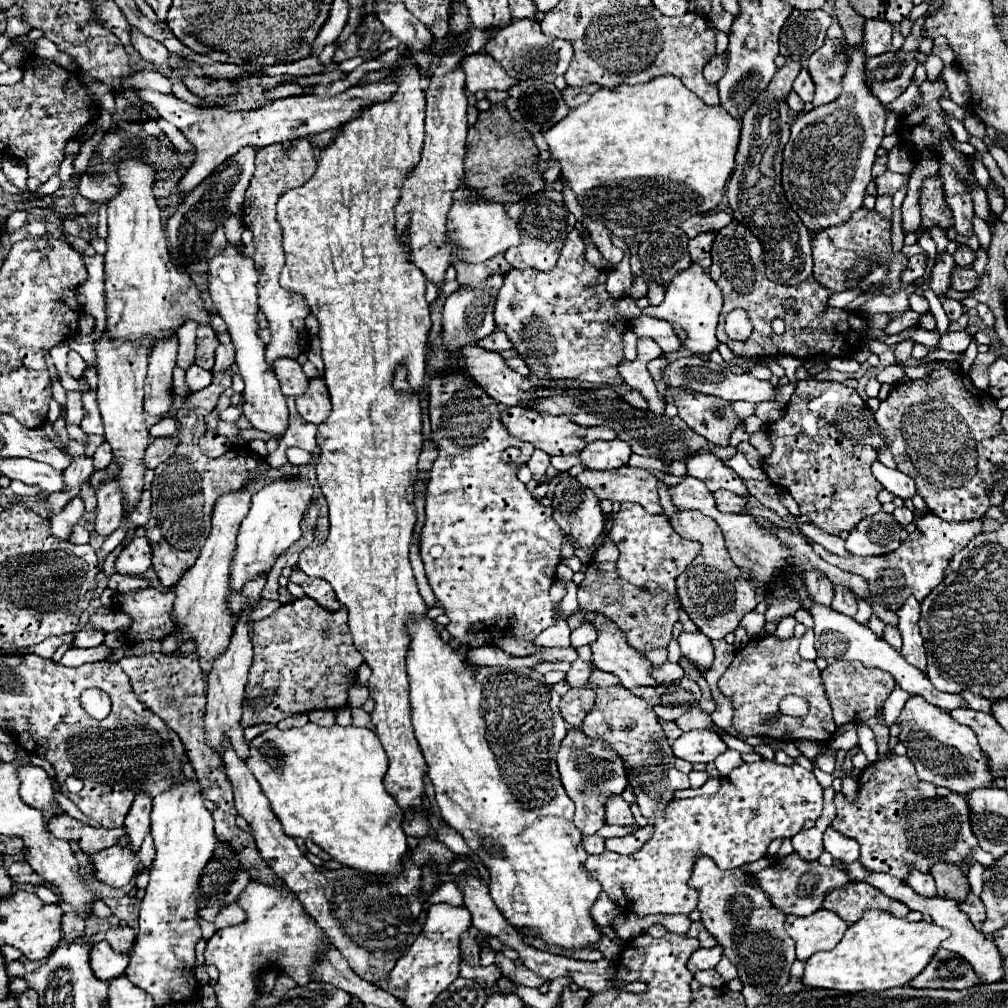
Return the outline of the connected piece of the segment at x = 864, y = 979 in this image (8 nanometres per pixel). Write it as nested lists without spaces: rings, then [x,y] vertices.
[[[866,911],[860,921],[848,927],[844,939],[832,951],[820,951],[806,961],[802,983],[808,987],[836,989],[836,991],[884,991],[892,987],[908,985],[920,975],[928,961],[940,949],[940,943],[950,933],[928,921],[910,923],[906,919],[892,917],[888,911]]]

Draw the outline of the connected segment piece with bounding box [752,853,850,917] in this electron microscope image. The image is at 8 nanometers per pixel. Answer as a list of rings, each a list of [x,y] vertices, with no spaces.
[[[796,853],[786,855],[784,859],[778,859],[774,865],[766,867],[764,871],[758,871],[752,875],[752,883],[756,883],[770,899],[770,903],[780,909],[786,915],[812,915],[822,907],[824,897],[840,889],[848,883],[848,875],[840,871],[838,867],[822,867],[818,861],[804,861]]]

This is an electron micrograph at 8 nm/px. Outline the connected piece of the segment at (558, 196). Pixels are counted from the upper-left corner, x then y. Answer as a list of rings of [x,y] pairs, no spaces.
[[[544,189],[540,193],[534,193],[514,203],[508,209],[508,215],[518,221],[520,235],[522,235],[522,243],[506,251],[506,261],[510,263],[510,267],[516,267],[516,269],[536,267],[538,271],[552,271],[560,257],[560,249],[566,241],[566,235],[574,229],[574,223],[576,223],[576,217],[568,211],[562,199],[562,193],[554,189]]]

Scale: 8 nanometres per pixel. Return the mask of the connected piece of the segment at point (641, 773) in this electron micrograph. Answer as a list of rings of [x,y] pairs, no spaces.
[[[590,685],[590,689],[596,691],[596,703],[592,711],[584,717],[580,729],[586,733],[586,737],[604,737],[604,743],[614,749],[614,753],[620,753],[620,759],[628,769],[628,783],[636,793],[642,815],[646,819],[656,819],[664,815],[664,809],[674,799],[674,791],[688,789],[690,781],[688,775],[680,773],[674,767],[676,757],[672,753],[668,737],[664,735],[658,715],[654,713],[654,705],[638,695],[632,695],[632,691],[624,689],[622,685]]]

